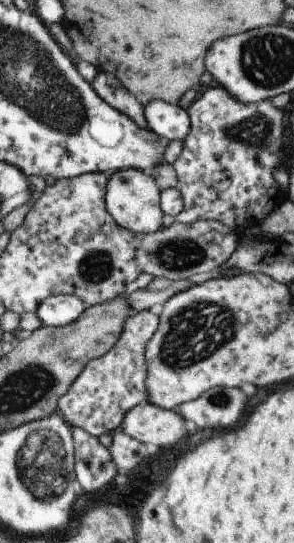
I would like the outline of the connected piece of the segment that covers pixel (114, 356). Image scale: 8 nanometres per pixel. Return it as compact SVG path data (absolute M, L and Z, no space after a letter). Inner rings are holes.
M157 310L136 311L124 320L120 338L108 352L90 360L67 386L66 392L56 400L57 413L69 428L80 428L89 436L111 434L130 408L144 403L144 348L158 326Z

